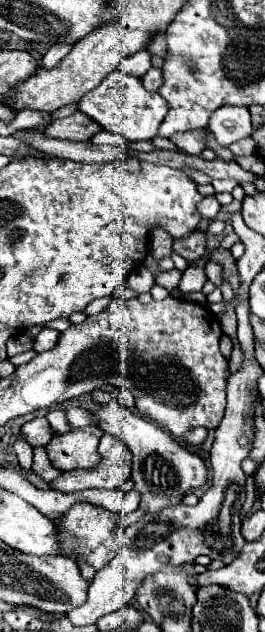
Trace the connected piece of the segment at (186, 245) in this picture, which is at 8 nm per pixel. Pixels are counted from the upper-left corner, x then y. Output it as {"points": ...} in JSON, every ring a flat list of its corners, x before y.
{"points":[[194,229,192,233,188,233,182,239,174,239,172,249,182,255,186,261,196,261,206,253,206,233,200,229]]}

